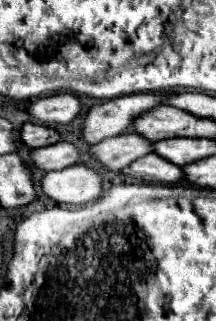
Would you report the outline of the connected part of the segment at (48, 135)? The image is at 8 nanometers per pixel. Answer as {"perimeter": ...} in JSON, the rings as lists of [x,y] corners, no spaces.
{"perimeter":[[[24,124],[20,130],[20,138],[28,148],[40,148],[40,146],[50,146],[60,140],[60,134],[48,126],[40,124]]]}

